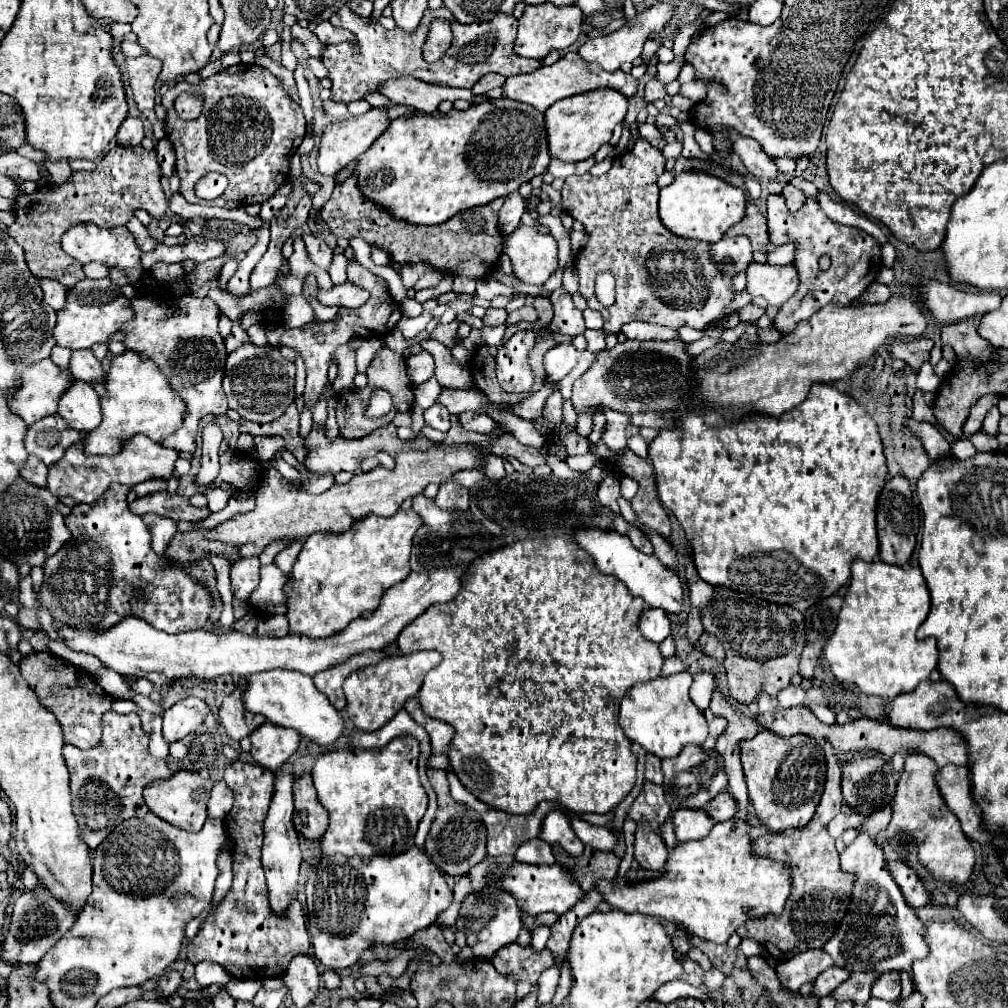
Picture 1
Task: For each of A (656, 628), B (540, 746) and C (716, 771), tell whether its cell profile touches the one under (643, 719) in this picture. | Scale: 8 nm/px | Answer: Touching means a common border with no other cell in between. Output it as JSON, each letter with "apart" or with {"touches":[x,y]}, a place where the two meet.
{"A":"apart","B":{"touches":[620,702]},"C":{"touches":[682,750]}}

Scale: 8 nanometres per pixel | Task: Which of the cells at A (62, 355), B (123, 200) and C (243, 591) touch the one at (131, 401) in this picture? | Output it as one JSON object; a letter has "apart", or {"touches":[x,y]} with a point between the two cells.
{"A":"apart","B":"apart","C":"apart"}

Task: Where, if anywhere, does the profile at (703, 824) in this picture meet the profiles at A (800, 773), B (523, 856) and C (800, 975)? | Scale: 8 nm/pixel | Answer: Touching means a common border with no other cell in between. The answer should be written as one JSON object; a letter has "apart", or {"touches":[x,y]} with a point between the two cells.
{"A":"apart","B":"apart","C":"apart"}

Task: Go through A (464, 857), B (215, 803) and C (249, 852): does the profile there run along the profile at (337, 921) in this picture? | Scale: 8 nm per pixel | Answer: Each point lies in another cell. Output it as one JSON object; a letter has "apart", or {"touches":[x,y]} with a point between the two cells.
{"A":{"touches":[434,861]},"B":"apart","C":{"touches":[308,931]}}

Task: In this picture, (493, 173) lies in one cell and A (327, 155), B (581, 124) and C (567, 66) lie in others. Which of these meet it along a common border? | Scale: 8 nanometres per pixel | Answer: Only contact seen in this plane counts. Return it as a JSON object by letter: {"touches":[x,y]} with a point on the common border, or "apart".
{"A":{"touches":[372,144]},"B":{"touches":[547,137]},"C":{"touches":[512,99]}}

